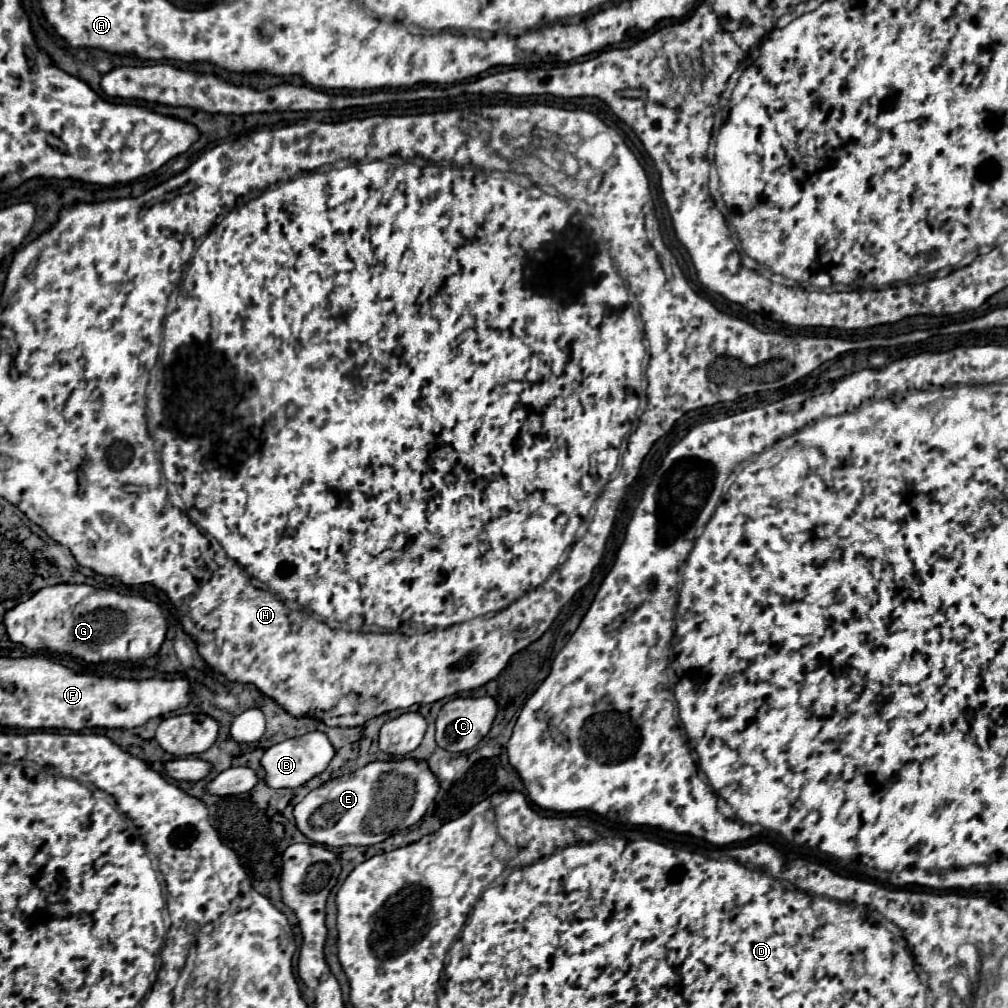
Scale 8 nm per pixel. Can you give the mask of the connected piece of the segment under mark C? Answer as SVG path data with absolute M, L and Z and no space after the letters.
M483 695L483 697L455 697L455 699L447 701L437 715L437 745L451 751L451 753L461 753L461 751L467 751L467 749L475 747L493 727L497 711L499 711L499 705L489 695Z

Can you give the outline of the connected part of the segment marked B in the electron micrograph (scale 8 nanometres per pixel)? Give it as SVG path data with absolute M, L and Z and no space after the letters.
M311 731L301 737L285 739L283 743L277 743L269 747L261 759L261 765L265 769L265 783L273 789L283 789L283 787L301 787L305 785L311 777L323 773L333 759L335 749L329 741L329 737L323 731Z

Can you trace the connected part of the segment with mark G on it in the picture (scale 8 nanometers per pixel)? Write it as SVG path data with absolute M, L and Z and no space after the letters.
M69 583L45 587L37 591L29 601L9 609L5 613L5 627L13 643L21 643L31 651L49 649L55 653L69 653L73 657L85 659L87 663L147 659L157 653L167 633L167 621L157 603L147 601L141 595L121 595L113 589L95 589L91 585L69 585Z

